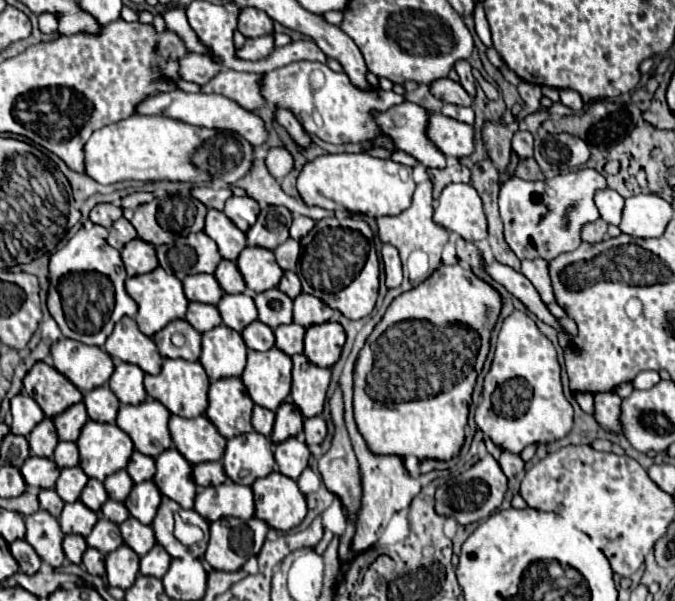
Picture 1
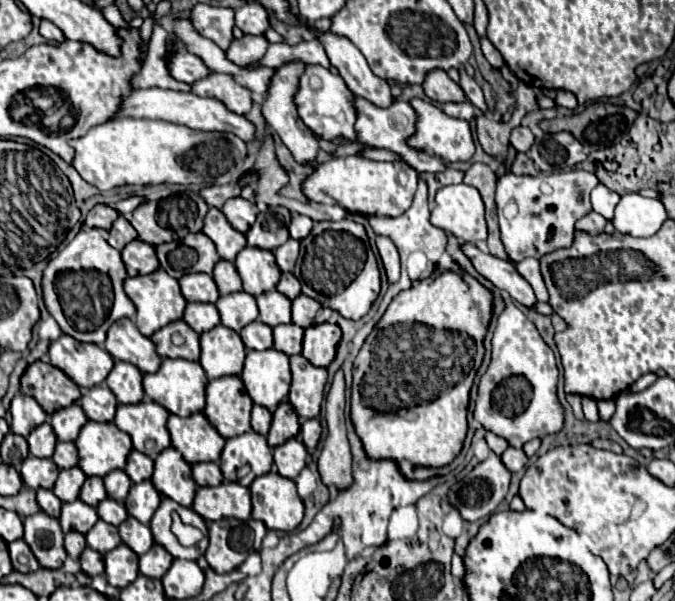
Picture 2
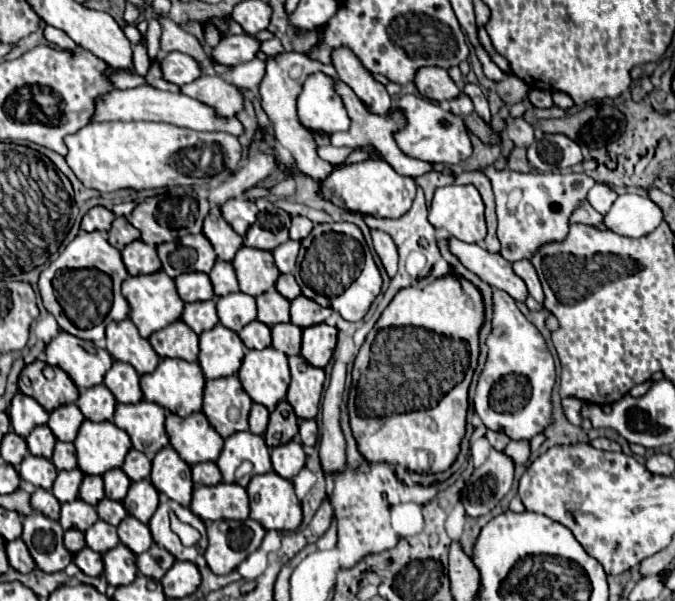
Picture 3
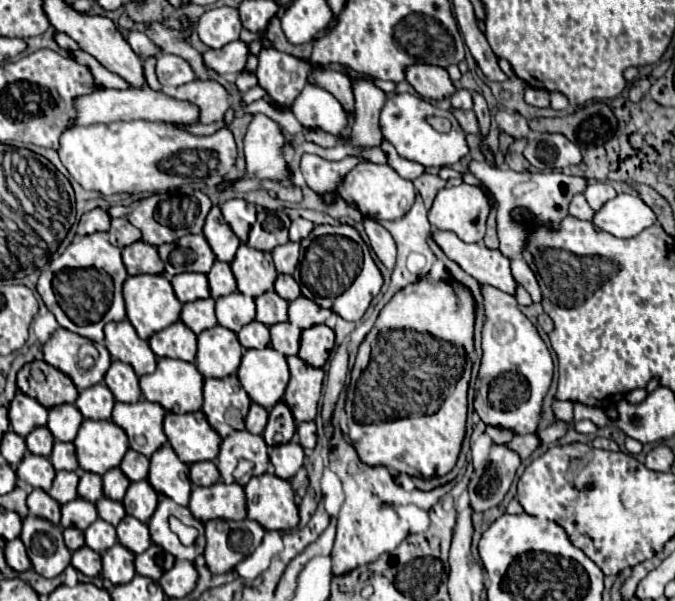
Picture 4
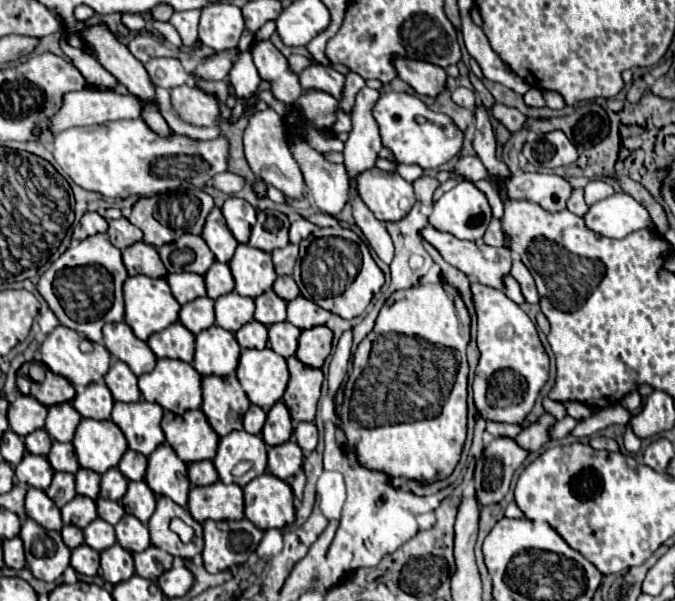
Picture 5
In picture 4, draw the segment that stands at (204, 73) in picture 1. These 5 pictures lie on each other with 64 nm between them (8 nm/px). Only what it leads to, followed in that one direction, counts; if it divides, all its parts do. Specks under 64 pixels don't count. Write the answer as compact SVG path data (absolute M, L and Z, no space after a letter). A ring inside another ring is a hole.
M160 54L156 58L156 76L158 82L166 88L178 88L194 80L194 72L188 62L174 54Z

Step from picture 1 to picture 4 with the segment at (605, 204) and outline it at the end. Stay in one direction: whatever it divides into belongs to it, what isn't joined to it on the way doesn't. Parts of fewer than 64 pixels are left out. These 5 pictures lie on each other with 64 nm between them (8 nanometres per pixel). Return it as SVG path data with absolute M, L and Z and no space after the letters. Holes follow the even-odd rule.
M590 182L584 190L586 202L592 206L592 210L598 210L598 206L602 206L602 202L608 202L610 198L616 196L614 188L606 182Z

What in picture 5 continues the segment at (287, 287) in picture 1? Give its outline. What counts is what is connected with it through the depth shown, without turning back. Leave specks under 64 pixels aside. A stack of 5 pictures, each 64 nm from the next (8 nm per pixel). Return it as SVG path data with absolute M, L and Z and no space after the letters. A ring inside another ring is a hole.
M278 276L276 282L274 282L274 292L282 300L286 300L286 302L290 302L290 300L294 300L294 298L300 296L300 290L298 290L296 282L292 280L292 276Z

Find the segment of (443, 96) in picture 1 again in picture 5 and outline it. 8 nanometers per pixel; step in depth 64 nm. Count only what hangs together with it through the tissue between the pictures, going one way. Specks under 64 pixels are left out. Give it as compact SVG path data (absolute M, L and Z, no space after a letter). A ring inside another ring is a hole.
M394 56L392 64L396 74L406 84L410 84L418 94L426 94L434 98L438 90L444 90L444 82L446 82L444 68L434 66L430 62L422 62L422 60L402 58L402 56Z

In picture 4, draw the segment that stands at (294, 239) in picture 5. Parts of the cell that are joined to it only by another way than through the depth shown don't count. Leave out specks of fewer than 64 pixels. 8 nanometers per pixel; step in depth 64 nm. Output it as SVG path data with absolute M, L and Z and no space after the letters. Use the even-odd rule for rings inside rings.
M296 218L290 226L290 240L300 242L312 232L312 242L306 250L306 256L300 264L300 278L302 278L302 296L316 302L322 308L328 308L342 316L344 320L360 320L370 306L372 298L380 292L384 278L374 264L368 246L360 238L360 234L346 224L336 226L316 226L304 220Z

